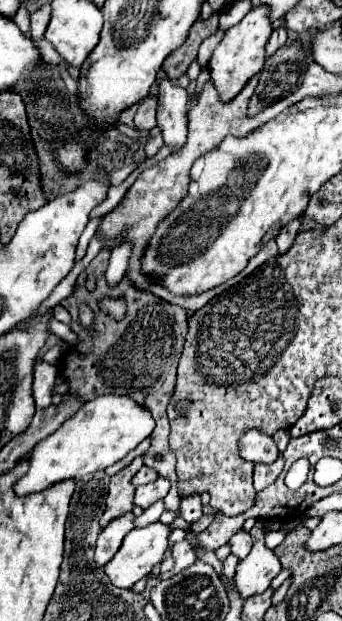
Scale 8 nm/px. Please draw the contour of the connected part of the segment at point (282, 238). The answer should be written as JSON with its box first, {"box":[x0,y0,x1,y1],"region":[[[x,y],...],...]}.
{"box":[276,218,302,254],"region":[[[296,218],[296,220],[292,220],[288,226],[284,226],[284,228],[280,230],[280,234],[278,234],[276,242],[278,242],[278,248],[280,248],[280,252],[282,252],[282,254],[290,250],[292,242],[294,242],[294,238],[296,238],[298,230],[300,230],[300,224],[302,224],[302,222],[300,222],[300,218]]]}

